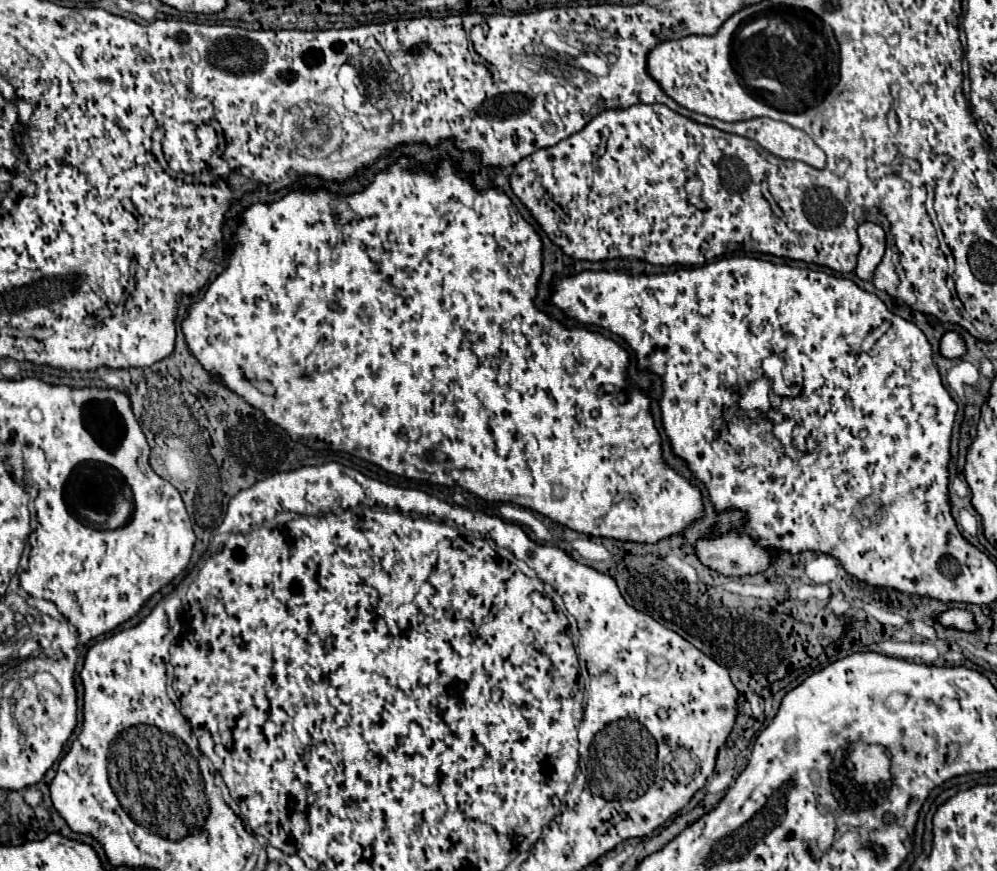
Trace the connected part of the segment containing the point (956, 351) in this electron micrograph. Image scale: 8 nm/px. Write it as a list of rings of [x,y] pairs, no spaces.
[[[947,332],[941,338],[941,354],[945,358],[961,358],[965,354],[965,342],[959,334],[955,332]]]

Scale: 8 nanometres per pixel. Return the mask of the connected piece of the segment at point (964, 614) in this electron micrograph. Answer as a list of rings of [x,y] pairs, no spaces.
[[[947,610],[939,616],[939,622],[947,628],[959,628],[959,630],[975,630],[975,622],[973,616],[967,610]]]

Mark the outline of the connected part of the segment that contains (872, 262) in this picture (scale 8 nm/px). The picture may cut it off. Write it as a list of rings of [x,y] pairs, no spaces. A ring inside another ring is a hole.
[[[865,222],[859,226],[859,240],[861,240],[861,252],[859,252],[855,274],[861,280],[871,280],[873,270],[881,262],[885,252],[885,232],[881,226]]]

